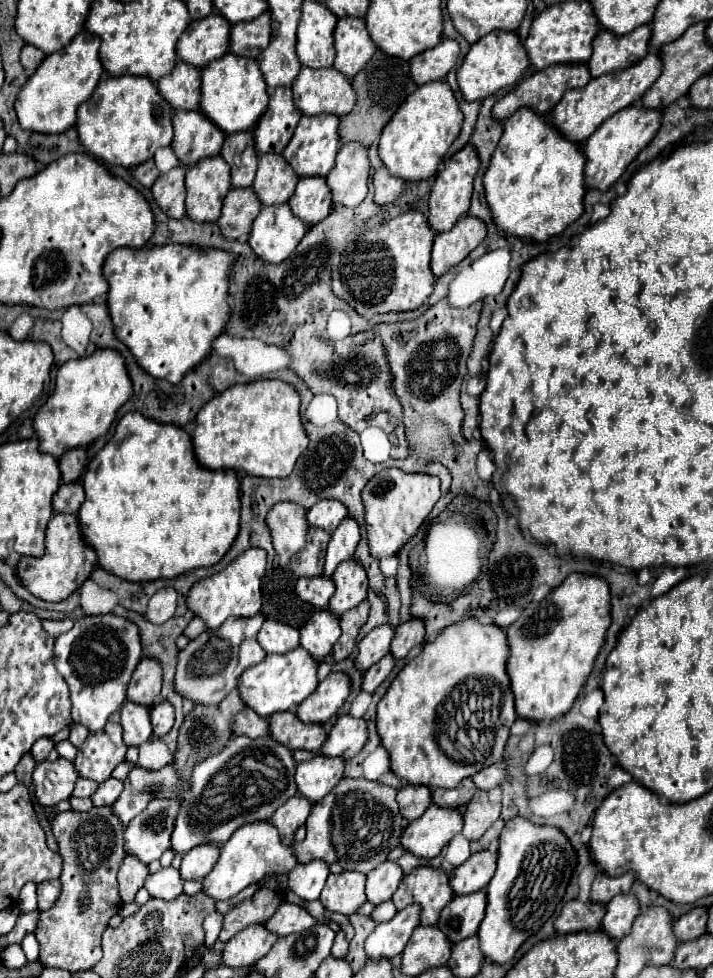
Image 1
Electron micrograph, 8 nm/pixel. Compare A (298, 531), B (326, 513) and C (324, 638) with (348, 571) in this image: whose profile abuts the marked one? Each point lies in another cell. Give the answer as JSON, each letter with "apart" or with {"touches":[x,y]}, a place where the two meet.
{"A":"apart","B":"apart","C":{"touches":[332,613]}}

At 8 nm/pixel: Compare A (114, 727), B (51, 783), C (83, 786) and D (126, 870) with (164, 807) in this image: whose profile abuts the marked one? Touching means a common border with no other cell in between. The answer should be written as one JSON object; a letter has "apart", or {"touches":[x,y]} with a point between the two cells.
{"A":"apart","B":"apart","C":"apart","D":{"touches":[137,858]}}

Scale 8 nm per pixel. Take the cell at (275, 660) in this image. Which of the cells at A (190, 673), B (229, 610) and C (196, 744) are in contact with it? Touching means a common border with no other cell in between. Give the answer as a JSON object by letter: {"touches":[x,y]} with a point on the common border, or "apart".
{"A":{"touches":[248,667]},"B":"apart","C":{"touches":[240,697]}}

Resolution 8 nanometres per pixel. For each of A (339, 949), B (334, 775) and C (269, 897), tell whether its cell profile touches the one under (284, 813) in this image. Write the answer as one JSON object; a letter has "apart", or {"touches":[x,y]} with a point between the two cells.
{"A":"apart","B":{"touches":[305,798]},"C":"apart"}

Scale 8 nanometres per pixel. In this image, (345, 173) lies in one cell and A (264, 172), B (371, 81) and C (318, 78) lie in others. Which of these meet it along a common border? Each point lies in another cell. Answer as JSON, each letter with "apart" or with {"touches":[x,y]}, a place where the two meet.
{"A":"apart","B":{"touches":[355,141]},"C":"apart"}

